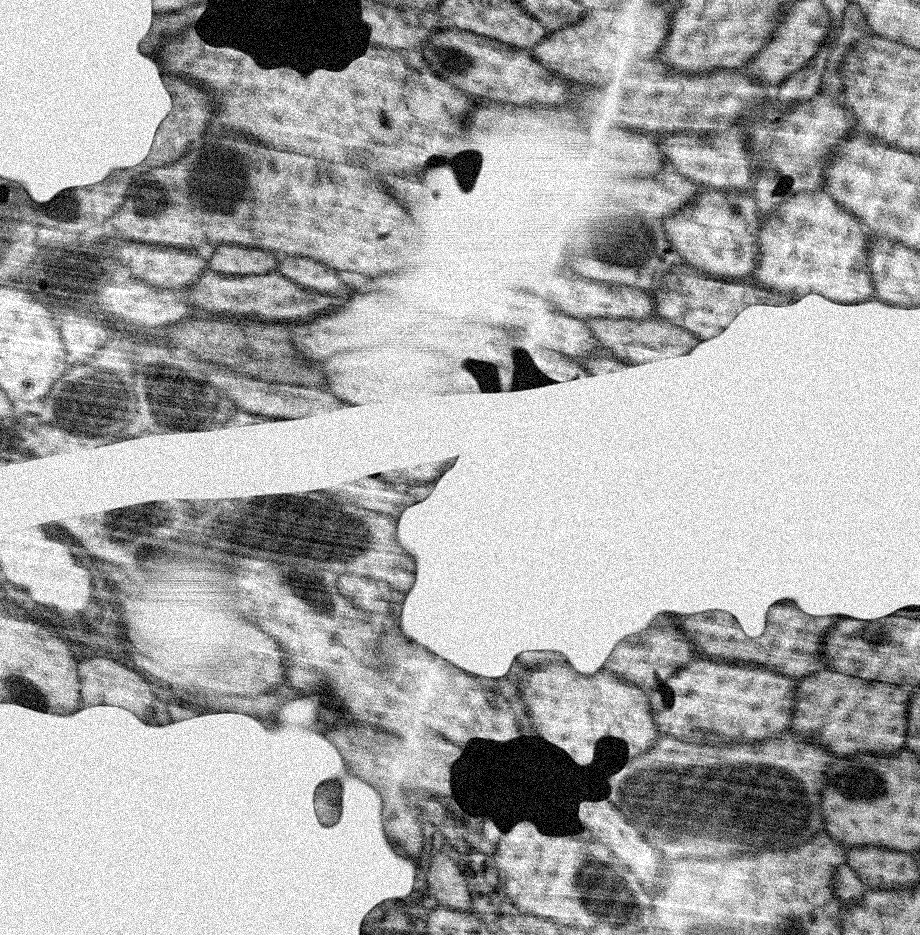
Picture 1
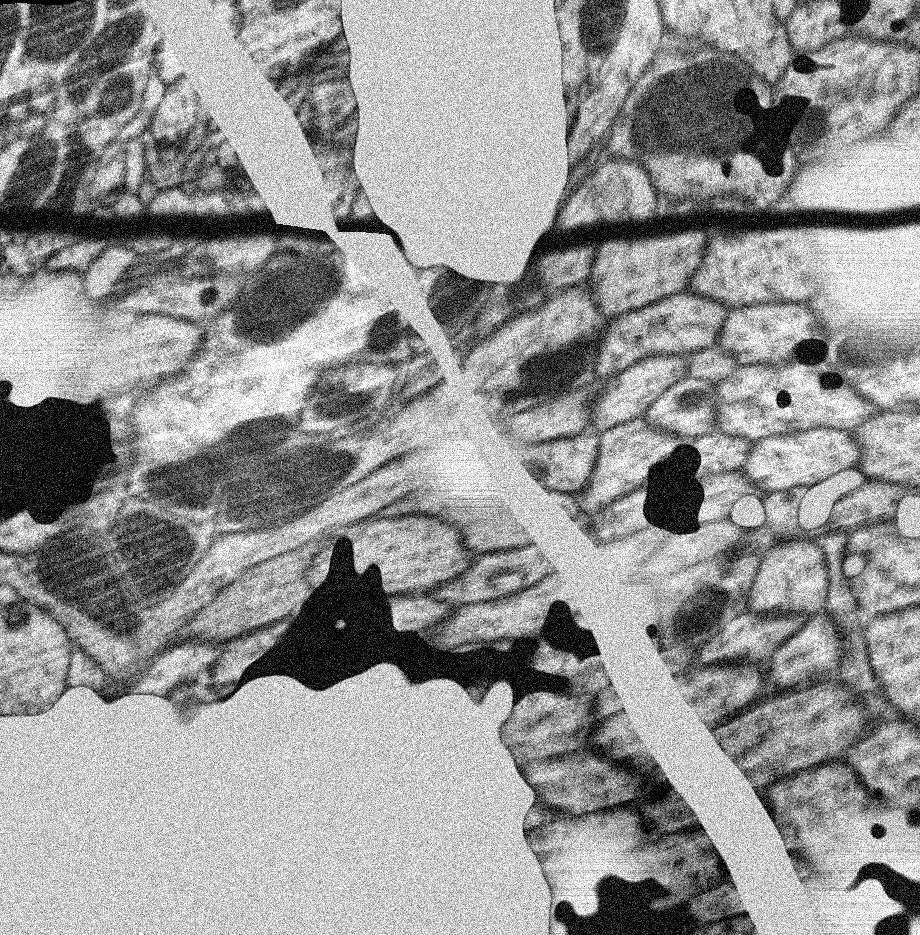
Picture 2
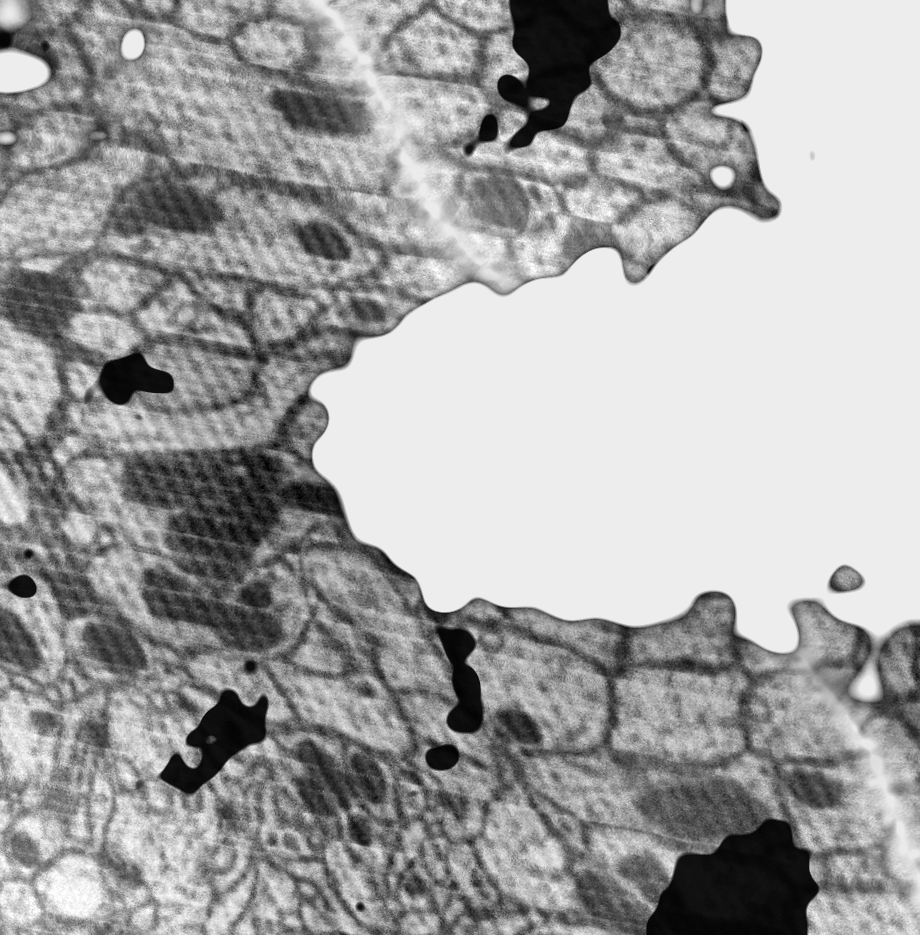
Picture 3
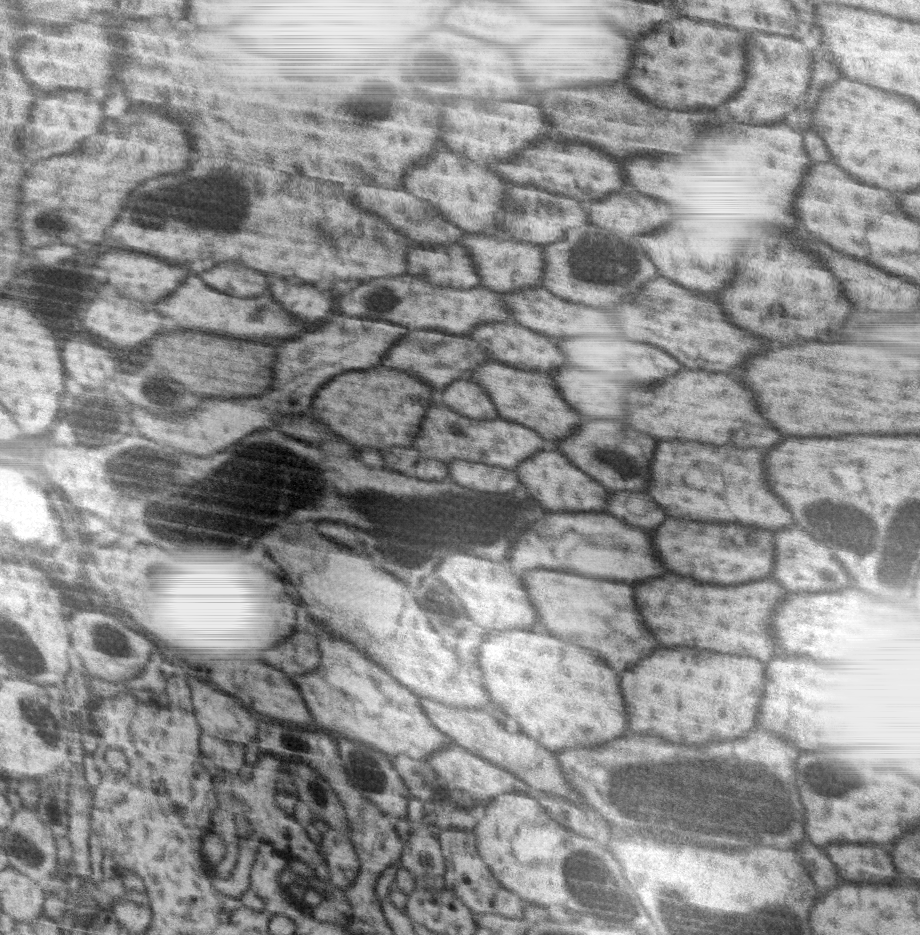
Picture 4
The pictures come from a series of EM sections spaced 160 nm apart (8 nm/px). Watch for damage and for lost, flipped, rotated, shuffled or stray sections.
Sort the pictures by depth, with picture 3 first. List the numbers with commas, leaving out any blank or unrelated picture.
3, 4, 1, 2

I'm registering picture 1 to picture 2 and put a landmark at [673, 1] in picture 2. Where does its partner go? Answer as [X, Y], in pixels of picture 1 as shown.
[710, 900]

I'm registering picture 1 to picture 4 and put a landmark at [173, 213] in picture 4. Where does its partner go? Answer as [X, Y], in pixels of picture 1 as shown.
[165, 199]

